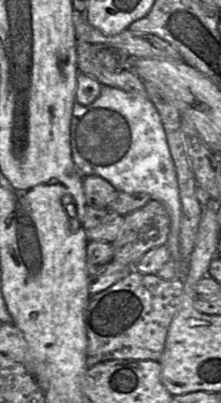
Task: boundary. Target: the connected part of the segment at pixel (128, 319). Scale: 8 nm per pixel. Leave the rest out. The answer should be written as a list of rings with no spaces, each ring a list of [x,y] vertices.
[[[132,271],[122,280],[89,298],[85,312],[86,364],[90,368],[109,360],[153,360],[162,356],[169,326],[181,308],[183,278],[164,280],[156,274]]]

